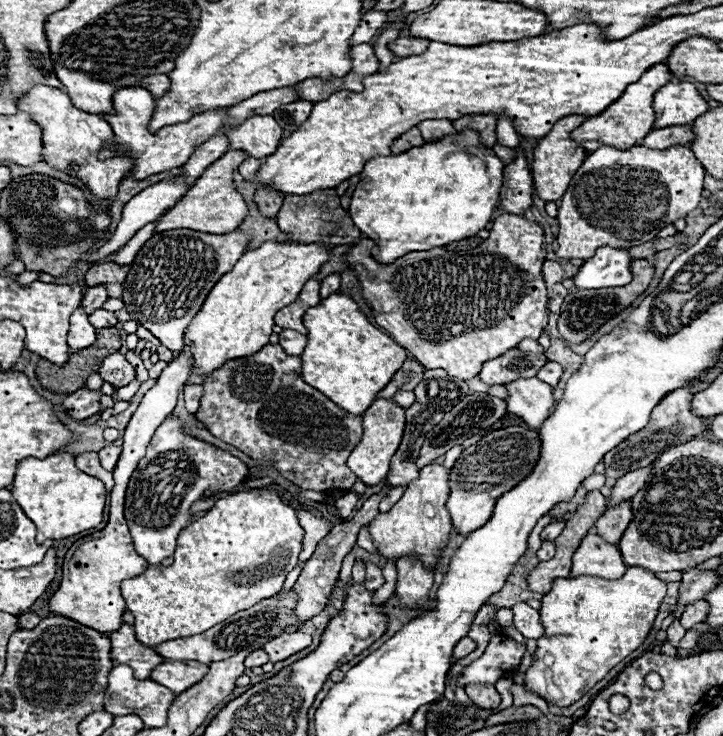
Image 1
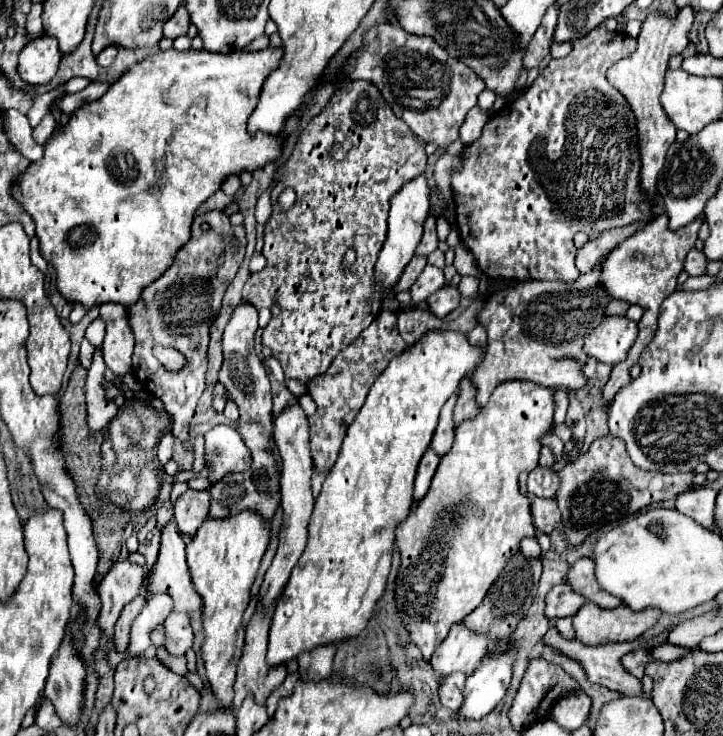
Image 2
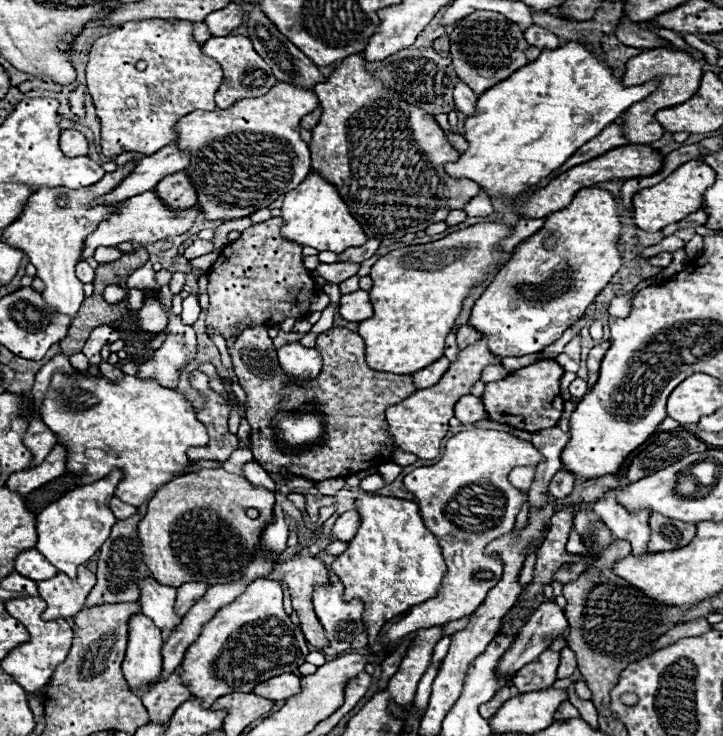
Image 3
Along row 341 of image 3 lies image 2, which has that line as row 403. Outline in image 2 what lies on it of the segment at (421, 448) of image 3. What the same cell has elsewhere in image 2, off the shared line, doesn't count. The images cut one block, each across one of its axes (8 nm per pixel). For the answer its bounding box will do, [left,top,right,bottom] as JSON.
[472,260,610,406]

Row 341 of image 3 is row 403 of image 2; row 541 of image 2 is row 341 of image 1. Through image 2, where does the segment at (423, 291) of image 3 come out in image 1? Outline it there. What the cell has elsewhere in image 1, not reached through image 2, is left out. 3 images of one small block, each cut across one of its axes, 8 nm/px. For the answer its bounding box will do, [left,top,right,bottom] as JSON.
[302,294,408,416]

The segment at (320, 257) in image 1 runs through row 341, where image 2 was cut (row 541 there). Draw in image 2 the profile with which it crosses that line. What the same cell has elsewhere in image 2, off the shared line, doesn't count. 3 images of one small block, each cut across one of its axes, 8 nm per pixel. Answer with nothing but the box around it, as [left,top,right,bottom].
[186,510,270,706]

